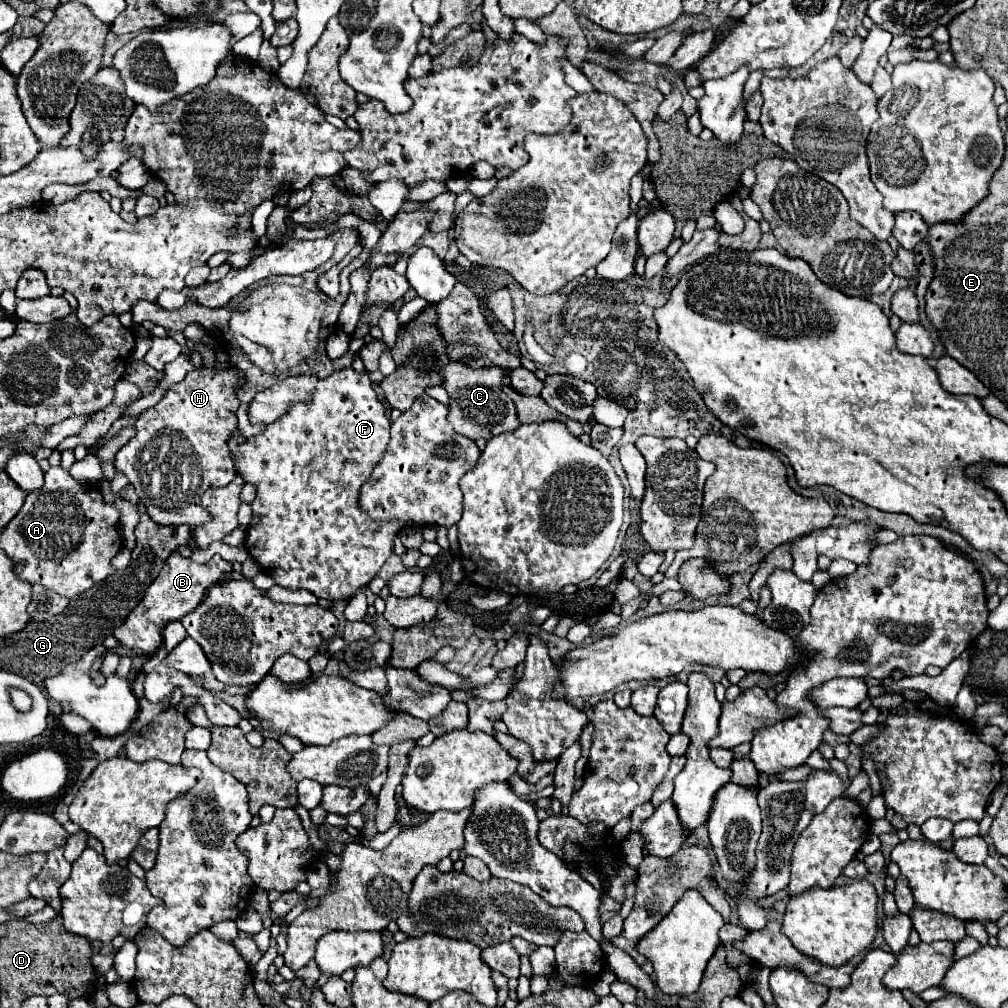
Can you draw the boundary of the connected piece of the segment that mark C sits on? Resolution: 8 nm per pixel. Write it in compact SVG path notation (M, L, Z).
M450 362L444 370L444 388L450 394L450 412L448 422L454 426L454 430L470 440L490 440L492 436L498 436L502 432L512 432L520 426L520 420L516 416L514 402L502 392L502 386L506 386L504 378L506 372L498 366L488 366L474 370L462 362Z

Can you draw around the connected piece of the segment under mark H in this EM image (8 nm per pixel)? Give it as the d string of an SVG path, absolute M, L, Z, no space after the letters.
M192 370L186 378L172 386L166 396L152 408L144 410L136 420L136 436L118 450L116 470L124 472L134 486L134 492L140 496L142 504L148 510L148 516L166 526L190 524L198 526L206 522L208 514L200 506L200 496L212 486L226 486L234 476L234 466L230 462L228 438L236 430L236 410L240 406L236 398L236 386L244 380L242 370Z

